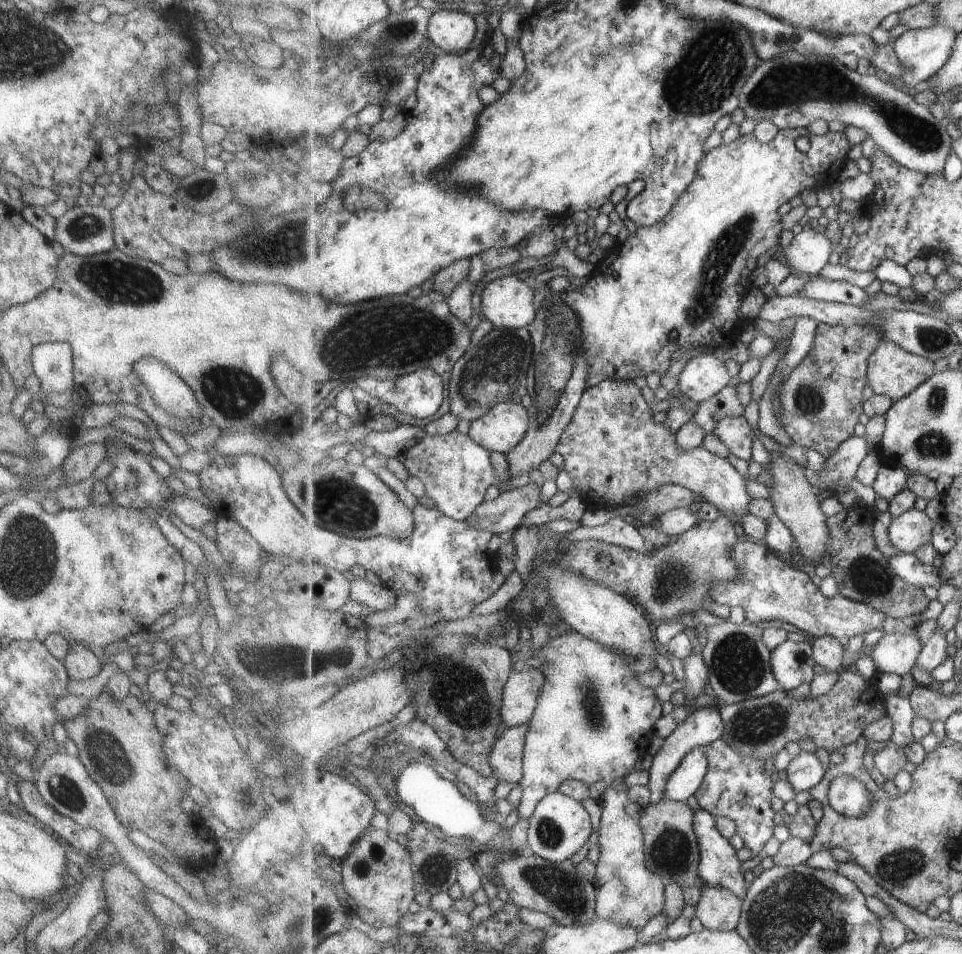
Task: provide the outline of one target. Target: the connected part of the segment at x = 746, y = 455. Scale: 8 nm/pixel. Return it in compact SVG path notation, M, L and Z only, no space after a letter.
M743 415L724 418L714 432L735 456L743 460L753 458L753 444L755 444L755 432L749 426L747 418Z

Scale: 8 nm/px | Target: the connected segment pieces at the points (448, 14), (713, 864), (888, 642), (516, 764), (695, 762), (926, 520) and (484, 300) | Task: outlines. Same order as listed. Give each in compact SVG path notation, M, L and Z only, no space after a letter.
M439 9L430 18L428 38L447 53L467 48L477 34L474 16L463 11Z
M701 807L694 810L694 833L700 846L700 875L704 887L723 887L735 891L742 900L747 892L747 882L741 872L741 861L737 858L737 850L731 846L731 842L723 836L716 825L714 817L707 809Z
M886 633L874 646L871 657L877 671L905 676L916 666L923 647L919 637Z
M530 723L503 727L490 754L494 774L500 780L520 782L524 775L524 746Z
M697 747L669 775L666 785L663 787L664 798L687 803L701 786L708 766L707 755L702 752L701 747Z
M912 508L891 520L887 534L901 553L913 553L919 546L931 542L935 522L917 508Z
M517 275L494 279L485 286L480 296L484 319L489 320L497 329L527 329L537 318L537 310L533 302L533 298L536 298L535 294L537 295L536 291L529 288Z

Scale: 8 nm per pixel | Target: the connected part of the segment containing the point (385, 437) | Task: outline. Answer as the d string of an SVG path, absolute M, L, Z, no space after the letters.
M400 424L394 431L369 431L362 441L359 441L359 444L379 452L382 459L390 459L422 441L425 435L421 427Z

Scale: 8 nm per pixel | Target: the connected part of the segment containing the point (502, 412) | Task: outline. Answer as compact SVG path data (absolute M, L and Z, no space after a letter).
M504 402L474 420L470 424L469 435L479 446L507 454L523 440L529 429L529 408L519 402Z

